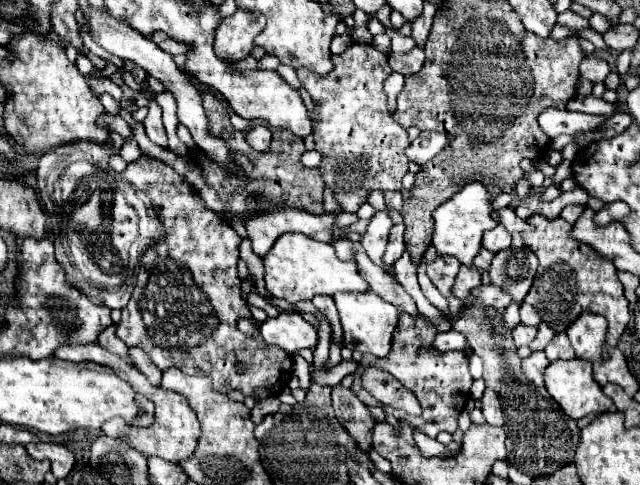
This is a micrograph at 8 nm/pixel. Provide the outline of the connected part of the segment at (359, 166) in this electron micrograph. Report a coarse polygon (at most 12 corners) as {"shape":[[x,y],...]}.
{"shape":[[353,42],[305,72],[321,176],[345,212],[401,190],[407,130],[387,54]]}

